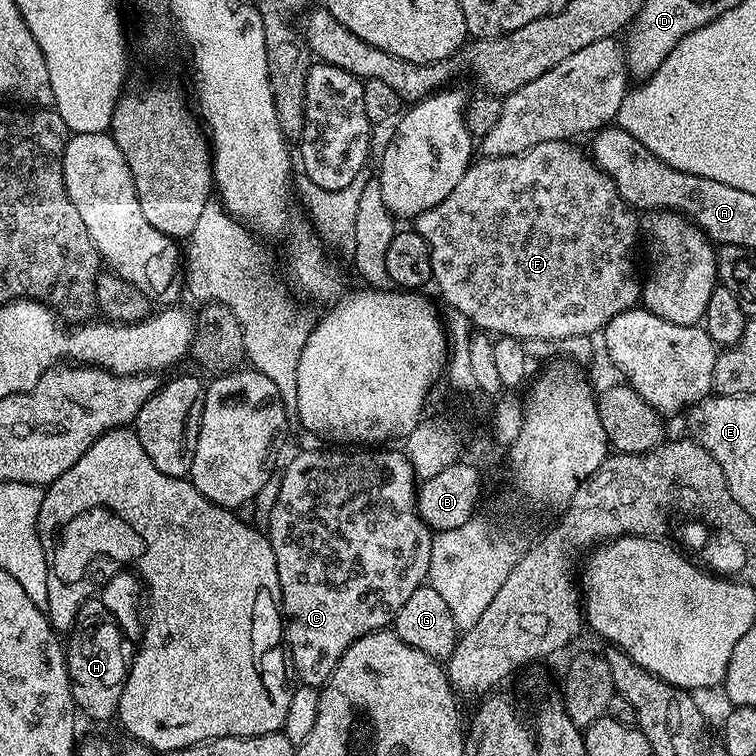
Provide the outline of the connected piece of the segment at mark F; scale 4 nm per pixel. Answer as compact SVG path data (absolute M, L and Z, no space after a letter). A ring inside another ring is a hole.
M555 140L554 142L542 142L538 146L534 146L530 150L526 150L517 156L489 156L487 158L477 159L475 162L469 164L466 174L462 174L462 178L458 182L458 186L454 186L454 190L446 198L442 198L442 202L438 202L438 206L434 206L430 210L426 210L421 216L415 217L414 230L421 236L430 250L430 262L432 263L432 280L434 284L440 287L440 296L457 312L460 316L465 316L470 323L484 334L491 334L493 337L509 336L515 340L522 340L525 342L533 340L546 340L549 342L569 342L576 337L591 337L593 334L599 333L610 322L610 318L614 318L618 314L622 314L626 310L637 307L642 300L642 280L638 275L636 277L636 244L638 248L638 216L633 209L629 208L624 203L623 198L618 194L618 190L614 186L612 179L599 168L592 160L591 155L587 151L584 152L580 148L575 148L575 143L566 140Z

